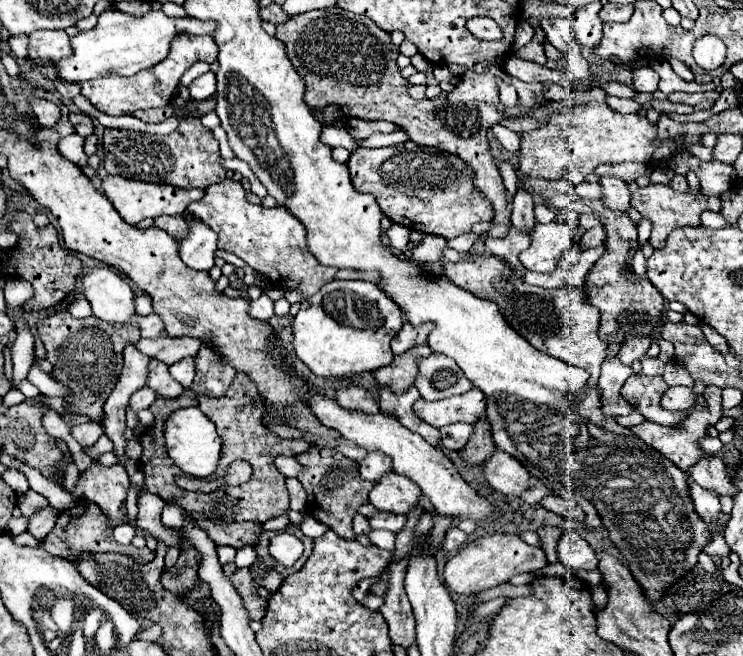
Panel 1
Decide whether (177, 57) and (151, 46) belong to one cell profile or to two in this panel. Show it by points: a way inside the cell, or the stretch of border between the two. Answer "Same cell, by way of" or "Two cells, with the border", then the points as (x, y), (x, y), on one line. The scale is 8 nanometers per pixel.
Two cells, with the border (106, 76), (132, 77), (138, 72), (159, 64), (164, 58), (168, 57), (172, 40), (177, 33), (184, 31), (193, 35), (213, 35)

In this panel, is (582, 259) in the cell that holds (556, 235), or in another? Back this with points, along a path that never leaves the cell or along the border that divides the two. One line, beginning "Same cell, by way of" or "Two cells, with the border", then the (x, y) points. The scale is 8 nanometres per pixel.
Two cells, with the border (527, 271), (537, 273), (554, 272), (564, 252), (574, 244), (576, 239)

